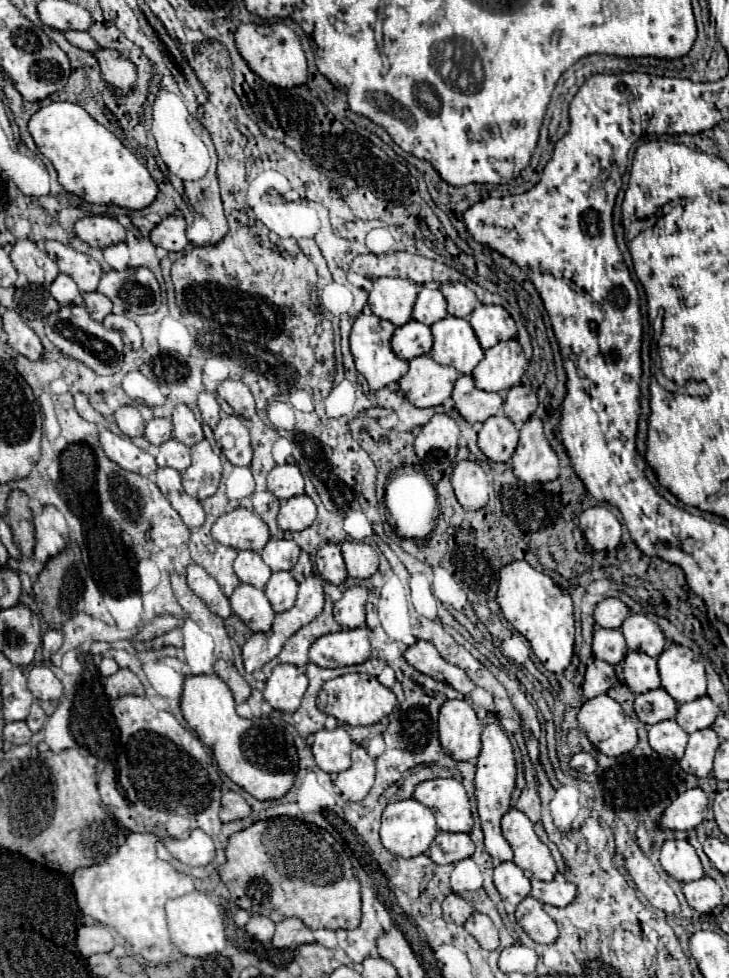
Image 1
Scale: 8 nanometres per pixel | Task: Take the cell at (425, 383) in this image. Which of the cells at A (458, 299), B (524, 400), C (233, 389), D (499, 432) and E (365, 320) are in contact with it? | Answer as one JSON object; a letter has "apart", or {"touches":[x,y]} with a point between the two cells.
{"A":"apart","B":"apart","C":"apart","D":"apart","E":{"touches":[403,374]}}

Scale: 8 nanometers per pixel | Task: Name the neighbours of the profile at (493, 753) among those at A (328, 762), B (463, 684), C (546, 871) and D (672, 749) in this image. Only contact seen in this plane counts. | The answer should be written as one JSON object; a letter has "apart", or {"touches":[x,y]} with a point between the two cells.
{"A":"apart","B":"apart","C":{"touches":[504,836]},"D":"apart"}

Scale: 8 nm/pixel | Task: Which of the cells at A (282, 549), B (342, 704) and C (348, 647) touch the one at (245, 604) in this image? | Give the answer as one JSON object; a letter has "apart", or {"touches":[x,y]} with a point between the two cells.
{"A":"apart","B":"apart","C":"apart"}

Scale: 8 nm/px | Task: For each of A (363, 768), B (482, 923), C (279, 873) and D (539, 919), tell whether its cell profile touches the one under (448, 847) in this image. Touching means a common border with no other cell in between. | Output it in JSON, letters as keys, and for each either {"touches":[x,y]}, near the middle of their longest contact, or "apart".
{"A":"apart","B":"apart","C":"apart","D":"apart"}

